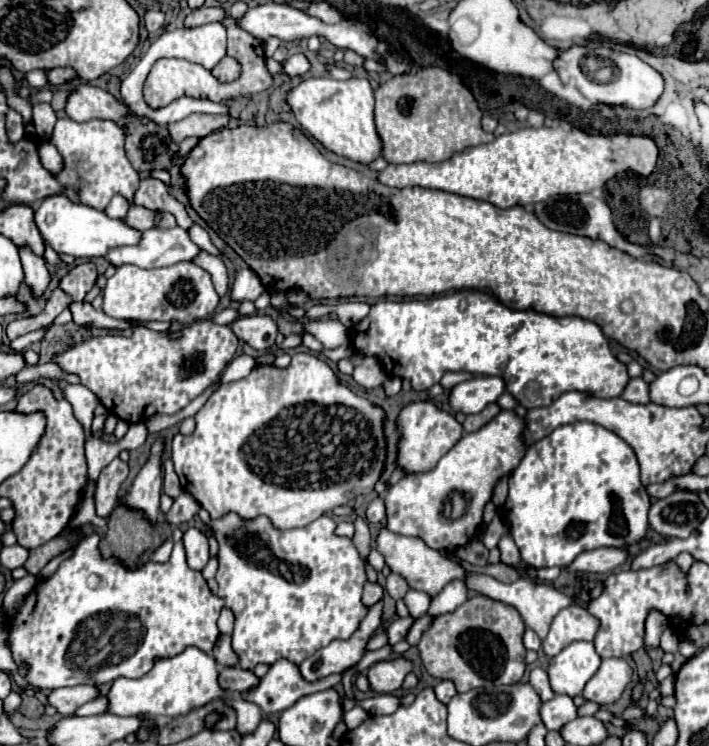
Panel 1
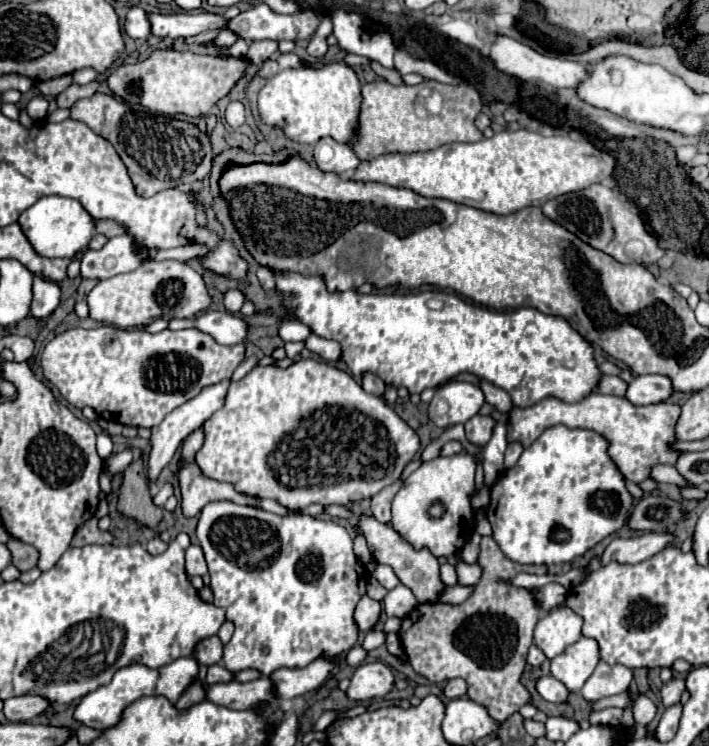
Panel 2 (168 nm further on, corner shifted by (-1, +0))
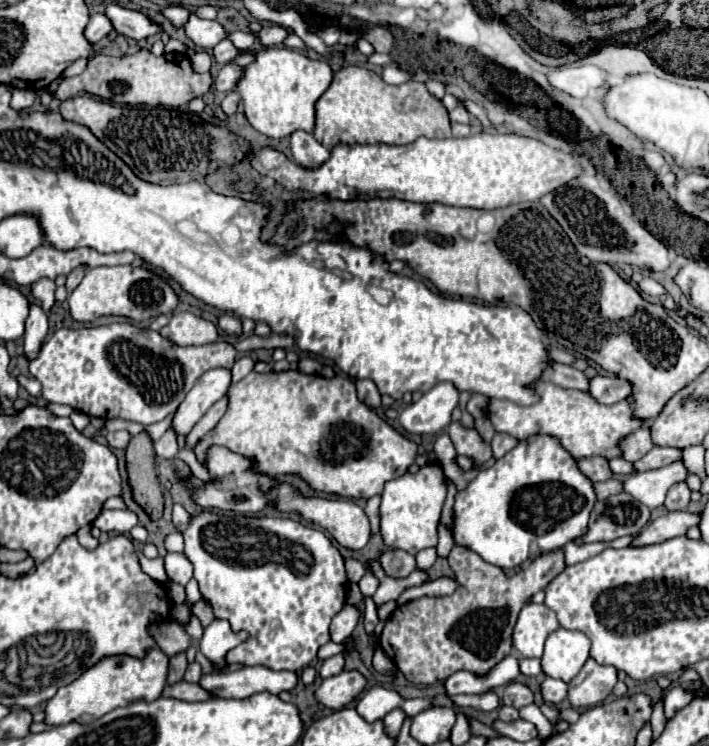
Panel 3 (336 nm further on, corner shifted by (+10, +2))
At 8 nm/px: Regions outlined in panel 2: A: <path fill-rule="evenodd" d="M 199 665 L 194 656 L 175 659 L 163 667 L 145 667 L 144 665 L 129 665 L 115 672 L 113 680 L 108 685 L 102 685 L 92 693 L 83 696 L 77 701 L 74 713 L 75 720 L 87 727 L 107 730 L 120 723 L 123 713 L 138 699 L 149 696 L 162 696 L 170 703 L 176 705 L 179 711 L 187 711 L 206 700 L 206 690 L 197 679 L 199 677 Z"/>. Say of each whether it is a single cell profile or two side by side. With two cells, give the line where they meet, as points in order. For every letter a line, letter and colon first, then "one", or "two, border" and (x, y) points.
A: two, border (197, 680), (180, 695), (176, 704)

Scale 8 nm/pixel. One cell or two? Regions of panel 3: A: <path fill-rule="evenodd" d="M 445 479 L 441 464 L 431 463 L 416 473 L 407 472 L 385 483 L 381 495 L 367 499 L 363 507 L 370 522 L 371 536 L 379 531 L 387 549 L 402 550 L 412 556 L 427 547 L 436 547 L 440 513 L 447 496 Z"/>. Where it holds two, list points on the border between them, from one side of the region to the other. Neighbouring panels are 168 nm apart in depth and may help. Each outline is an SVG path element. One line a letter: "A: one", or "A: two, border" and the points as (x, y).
A: two, border (379, 496), (379, 513), (379, 530)

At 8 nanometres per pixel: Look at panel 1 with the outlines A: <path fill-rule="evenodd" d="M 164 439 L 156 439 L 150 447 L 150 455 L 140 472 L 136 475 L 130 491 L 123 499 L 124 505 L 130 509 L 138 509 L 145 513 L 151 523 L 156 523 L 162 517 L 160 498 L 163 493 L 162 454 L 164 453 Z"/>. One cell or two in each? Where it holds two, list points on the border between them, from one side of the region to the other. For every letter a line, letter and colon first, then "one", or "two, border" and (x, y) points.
A: one

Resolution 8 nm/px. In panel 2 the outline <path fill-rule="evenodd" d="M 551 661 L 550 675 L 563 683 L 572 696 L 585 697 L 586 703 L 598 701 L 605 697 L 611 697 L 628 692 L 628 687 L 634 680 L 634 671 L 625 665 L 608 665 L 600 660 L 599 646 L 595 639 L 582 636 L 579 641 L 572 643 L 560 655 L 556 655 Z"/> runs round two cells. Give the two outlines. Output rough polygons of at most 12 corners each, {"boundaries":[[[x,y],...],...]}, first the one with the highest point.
{"boundaries":[[[582,636],[550,661],[550,675],[577,696],[600,662]],[[600,660],[580,689],[588,704],[628,692],[634,671]]]}

